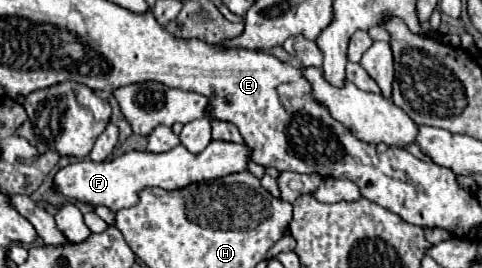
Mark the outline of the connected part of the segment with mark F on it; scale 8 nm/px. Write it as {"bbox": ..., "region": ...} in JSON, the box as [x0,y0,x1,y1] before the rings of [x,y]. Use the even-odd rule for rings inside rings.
{"bbox":[53,140,251,212],"region":[[[211,140],[211,144],[201,154],[191,154],[187,148],[175,146],[173,150],[161,152],[161,154],[153,154],[147,150],[143,152],[131,150],[105,162],[77,160],[73,164],[67,164],[55,174],[53,190],[57,194],[63,194],[65,198],[85,202],[91,206],[107,206],[109,210],[117,212],[121,208],[135,206],[139,202],[139,192],[151,186],[157,186],[163,190],[181,190],[195,182],[215,180],[235,172],[243,172],[247,168],[249,152],[251,150],[245,144]]]}

